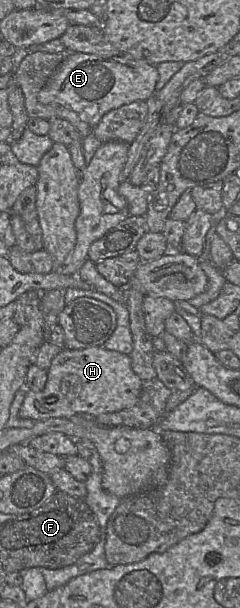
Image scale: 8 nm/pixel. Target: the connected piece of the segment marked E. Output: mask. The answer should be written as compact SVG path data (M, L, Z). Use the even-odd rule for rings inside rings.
M67 52L61 65L38 93L42 104L59 104L79 114L91 128L112 109L134 101L146 101L155 92L159 79L156 66L129 56L100 57L95 54Z

